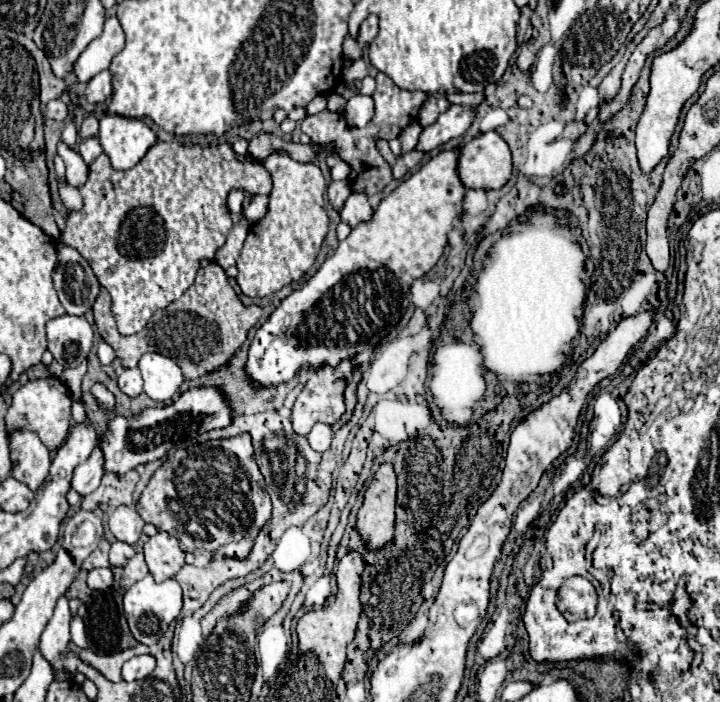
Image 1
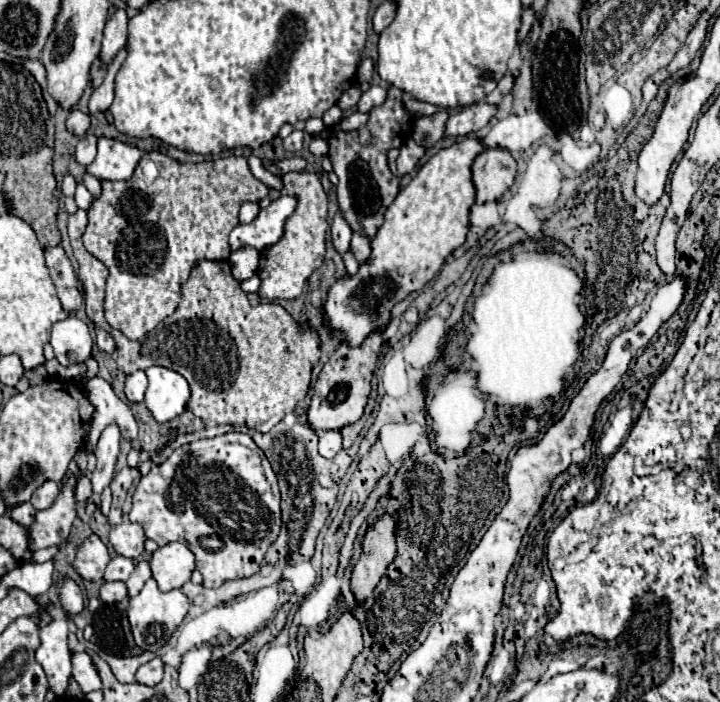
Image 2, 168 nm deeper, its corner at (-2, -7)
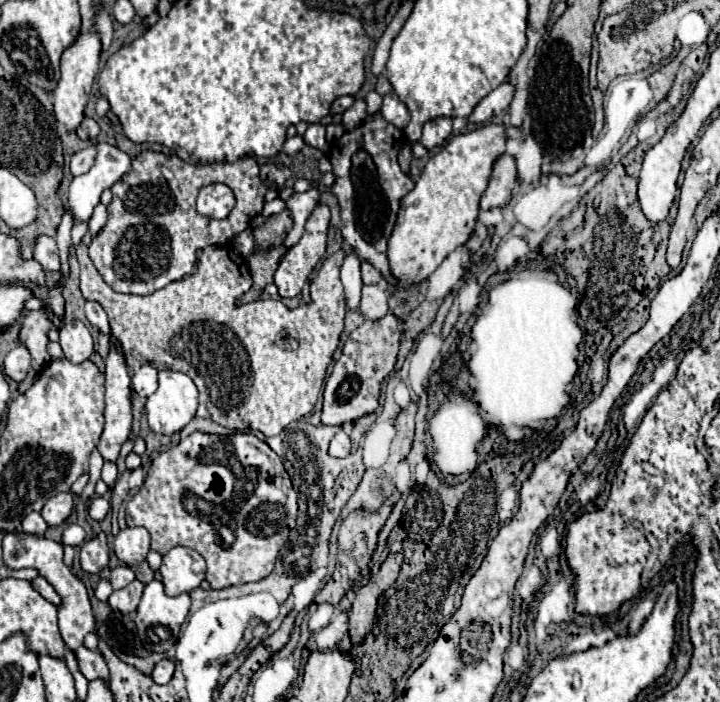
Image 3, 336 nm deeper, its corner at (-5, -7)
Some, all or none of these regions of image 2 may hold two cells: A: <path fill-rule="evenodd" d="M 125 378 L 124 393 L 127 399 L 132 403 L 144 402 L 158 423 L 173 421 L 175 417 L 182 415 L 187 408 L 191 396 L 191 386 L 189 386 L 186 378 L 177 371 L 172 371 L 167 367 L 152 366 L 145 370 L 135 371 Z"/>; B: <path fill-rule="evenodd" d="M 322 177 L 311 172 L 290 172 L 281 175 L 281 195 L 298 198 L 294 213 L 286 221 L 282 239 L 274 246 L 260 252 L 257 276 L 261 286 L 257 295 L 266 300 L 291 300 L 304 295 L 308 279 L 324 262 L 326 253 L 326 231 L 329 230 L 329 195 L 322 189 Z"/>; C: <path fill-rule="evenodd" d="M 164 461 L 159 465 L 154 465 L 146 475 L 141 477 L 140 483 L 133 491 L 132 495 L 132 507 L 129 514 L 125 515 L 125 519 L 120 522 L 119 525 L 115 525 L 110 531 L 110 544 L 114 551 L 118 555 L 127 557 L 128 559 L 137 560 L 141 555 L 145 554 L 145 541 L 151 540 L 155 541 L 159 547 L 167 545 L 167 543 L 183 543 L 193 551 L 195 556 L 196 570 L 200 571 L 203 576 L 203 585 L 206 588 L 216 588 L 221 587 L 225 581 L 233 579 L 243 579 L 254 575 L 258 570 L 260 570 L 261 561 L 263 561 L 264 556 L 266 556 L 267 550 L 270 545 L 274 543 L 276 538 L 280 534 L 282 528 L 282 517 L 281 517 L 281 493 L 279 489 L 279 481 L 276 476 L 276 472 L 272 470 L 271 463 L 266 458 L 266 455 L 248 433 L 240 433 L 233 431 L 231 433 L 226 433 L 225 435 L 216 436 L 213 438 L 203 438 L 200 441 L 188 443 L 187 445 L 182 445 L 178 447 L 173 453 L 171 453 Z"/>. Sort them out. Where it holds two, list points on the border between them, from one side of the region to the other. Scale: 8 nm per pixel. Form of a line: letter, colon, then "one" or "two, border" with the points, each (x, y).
A: two, border (145, 370), (148, 381), (144, 392), (144, 401)
B: one
C: two, border (125, 518), (132, 522), (137, 522), (147, 539)

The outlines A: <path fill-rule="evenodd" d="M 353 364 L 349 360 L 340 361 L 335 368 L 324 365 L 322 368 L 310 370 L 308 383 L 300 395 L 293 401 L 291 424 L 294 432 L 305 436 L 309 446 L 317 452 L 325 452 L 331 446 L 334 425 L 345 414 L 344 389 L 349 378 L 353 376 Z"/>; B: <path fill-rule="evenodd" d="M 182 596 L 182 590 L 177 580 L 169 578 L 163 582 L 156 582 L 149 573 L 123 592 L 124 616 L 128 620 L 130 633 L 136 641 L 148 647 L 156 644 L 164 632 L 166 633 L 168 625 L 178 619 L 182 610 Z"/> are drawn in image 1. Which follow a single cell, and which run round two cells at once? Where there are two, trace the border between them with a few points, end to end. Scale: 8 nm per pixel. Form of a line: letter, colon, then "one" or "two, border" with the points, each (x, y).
A: two, border (333, 426), (328, 423), (318, 422), (306, 436)
B: one

